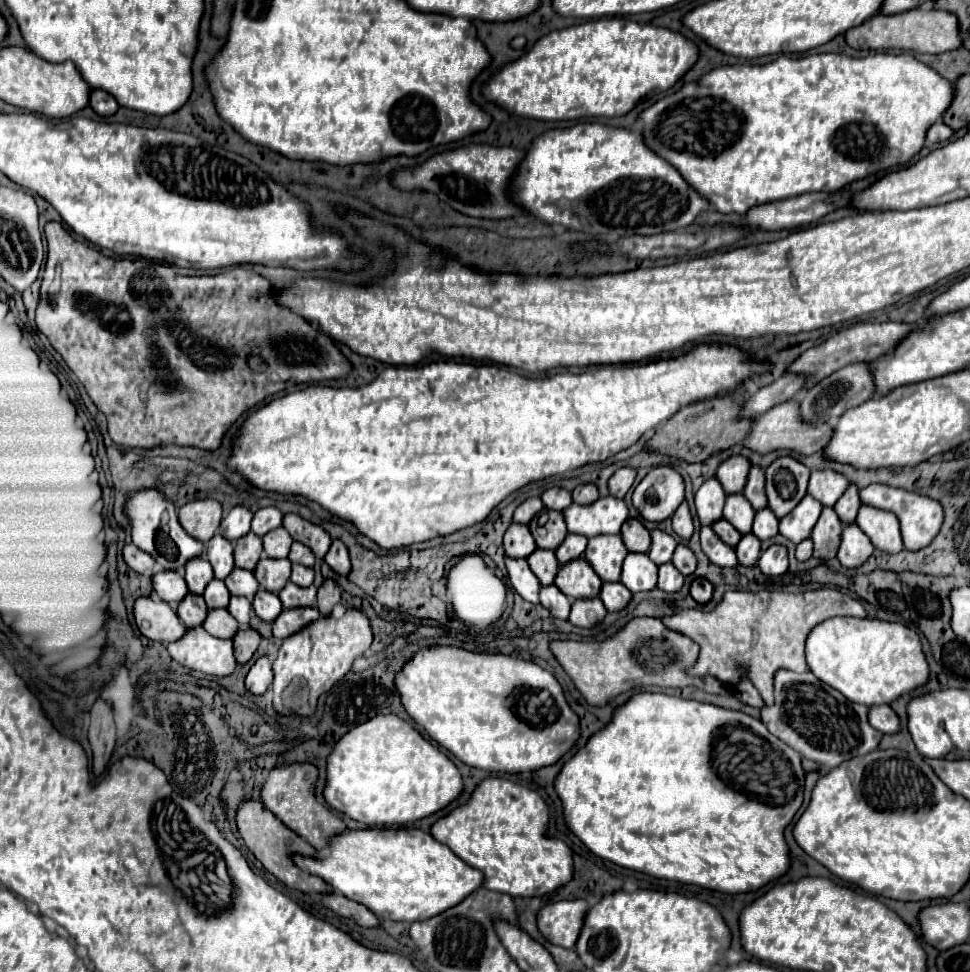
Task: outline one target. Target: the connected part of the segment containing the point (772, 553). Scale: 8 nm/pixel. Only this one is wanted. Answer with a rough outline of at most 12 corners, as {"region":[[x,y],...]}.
{"region":[[771,545],[759,559],[765,575],[777,577],[787,571],[787,551]]}

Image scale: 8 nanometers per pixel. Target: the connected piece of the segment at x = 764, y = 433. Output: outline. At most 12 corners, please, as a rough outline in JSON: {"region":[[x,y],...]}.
{"region":[[799,401],[751,423],[743,445],[761,455],[791,449],[813,455],[831,425],[805,425]]}

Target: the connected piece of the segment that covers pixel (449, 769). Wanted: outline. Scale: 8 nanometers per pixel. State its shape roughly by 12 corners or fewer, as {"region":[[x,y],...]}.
{"region":[[397,715],[353,727],[327,803],[409,825],[461,791],[455,763]]}

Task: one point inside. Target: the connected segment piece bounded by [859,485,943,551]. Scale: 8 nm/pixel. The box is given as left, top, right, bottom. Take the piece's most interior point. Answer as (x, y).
(921, 518)

